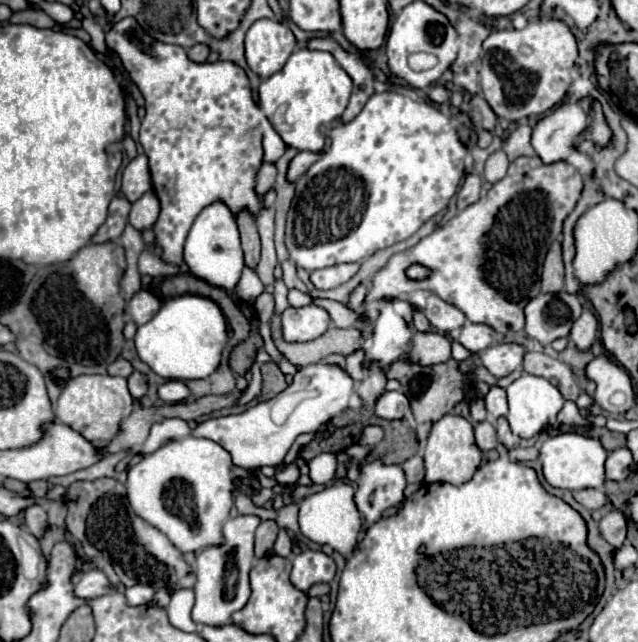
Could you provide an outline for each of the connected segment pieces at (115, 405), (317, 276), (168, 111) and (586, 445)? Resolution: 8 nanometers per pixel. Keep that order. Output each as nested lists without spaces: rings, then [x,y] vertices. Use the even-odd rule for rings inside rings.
[[[78,375],[70,379],[56,403],[56,419],[78,431],[90,443],[108,441],[118,433],[118,425],[132,413],[134,399],[128,391],[126,379],[110,375]]]
[[[342,263],[334,267],[324,267],[324,269],[312,271],[310,281],[314,283],[316,289],[334,289],[346,283],[350,277],[354,277],[358,269],[360,269],[360,263]]]
[[[122,19],[112,25],[106,33],[106,45],[114,49],[122,61],[122,67],[128,71],[130,81],[140,89],[146,99],[146,117],[142,119],[140,143],[144,153],[150,159],[150,173],[156,195],[160,199],[162,211],[154,225],[156,245],[162,247],[162,259],[180,265],[182,247],[192,227],[196,215],[216,199],[224,199],[228,207],[236,213],[244,205],[252,213],[258,211],[262,199],[256,195],[256,171],[262,163],[262,137],[260,137],[260,119],[262,113],[252,99],[250,81],[242,67],[236,67],[226,61],[214,63],[194,63],[188,59],[186,51],[176,45],[160,43],[152,39],[136,19]]]
[[[562,433],[556,437],[550,437],[540,447],[540,459],[544,467],[544,477],[552,487],[560,489],[600,489],[606,481],[604,475],[604,461],[608,457],[608,451],[602,447],[602,443],[594,437],[578,435],[578,433]]]

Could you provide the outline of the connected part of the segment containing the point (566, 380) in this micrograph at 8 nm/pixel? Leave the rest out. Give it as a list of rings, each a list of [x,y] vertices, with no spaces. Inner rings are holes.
[[[528,351],[524,355],[524,371],[530,375],[538,375],[548,379],[554,387],[558,387],[558,391],[562,393],[564,399],[576,401],[580,395],[580,387],[576,385],[574,377],[572,377],[572,369],[570,365],[558,361],[556,357],[550,357],[546,353],[534,353]]]

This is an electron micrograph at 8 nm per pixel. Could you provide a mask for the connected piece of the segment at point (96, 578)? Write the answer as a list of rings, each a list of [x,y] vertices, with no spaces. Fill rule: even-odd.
[[[100,569],[84,571],[74,589],[74,595],[80,599],[96,599],[106,593],[110,593],[110,581]]]

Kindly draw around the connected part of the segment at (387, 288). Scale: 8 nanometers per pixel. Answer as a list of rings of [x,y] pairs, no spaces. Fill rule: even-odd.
[[[536,155],[514,159],[508,167],[506,177],[496,181],[488,189],[486,197],[480,197],[476,203],[468,205],[462,213],[458,213],[444,225],[436,227],[428,237],[420,239],[418,245],[392,255],[388,263],[374,273],[364,305],[376,299],[400,297],[404,293],[424,289],[436,293],[446,303],[458,307],[472,323],[488,323],[502,335],[506,335],[508,331],[524,329],[524,307],[532,297],[540,295],[540,273],[548,247],[560,237],[562,223],[576,207],[582,195],[582,187],[584,183],[576,167],[564,161],[544,165],[542,159]],[[410,265],[424,265],[430,271],[430,275],[418,281],[410,279],[406,275],[406,269]]]

